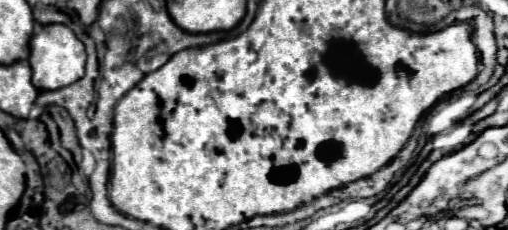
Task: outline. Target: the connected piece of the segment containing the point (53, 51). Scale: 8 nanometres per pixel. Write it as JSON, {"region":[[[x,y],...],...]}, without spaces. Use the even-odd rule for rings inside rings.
{"region":[[[45,25],[39,35],[31,39],[29,63],[33,69],[33,85],[39,91],[55,91],[79,81],[85,75],[85,47],[75,33],[65,25]]]}

